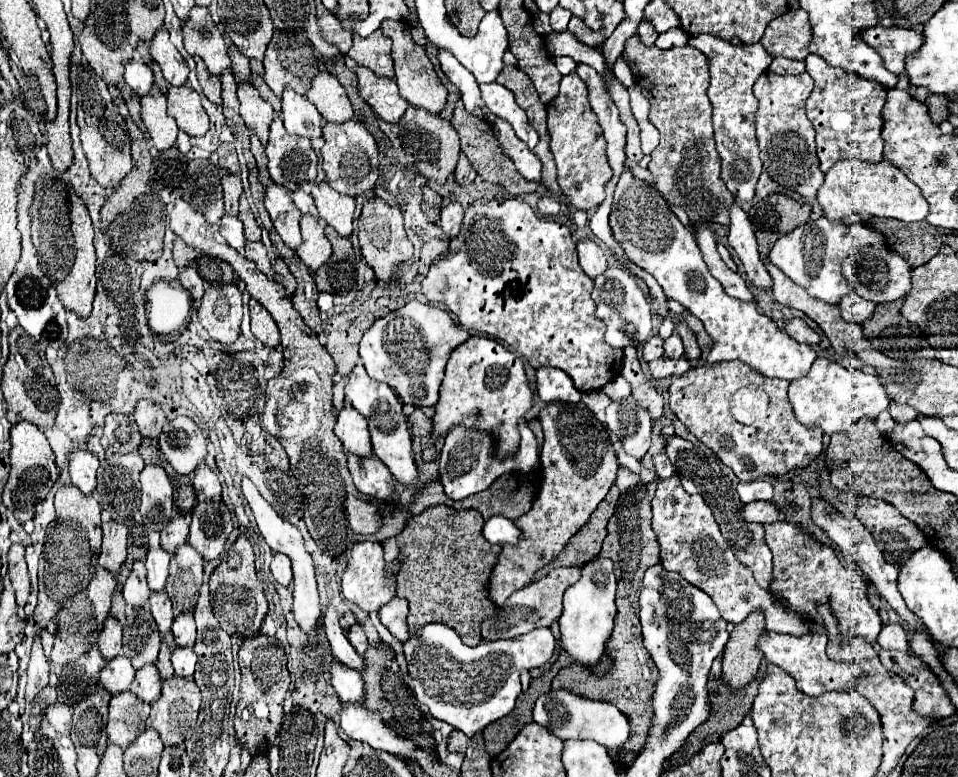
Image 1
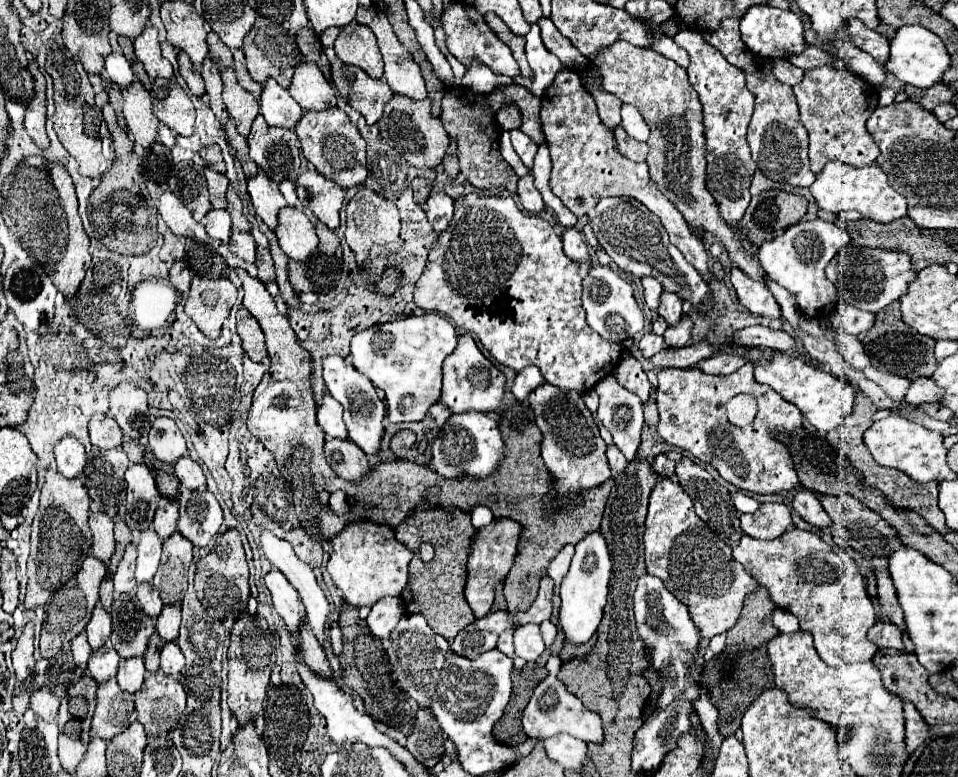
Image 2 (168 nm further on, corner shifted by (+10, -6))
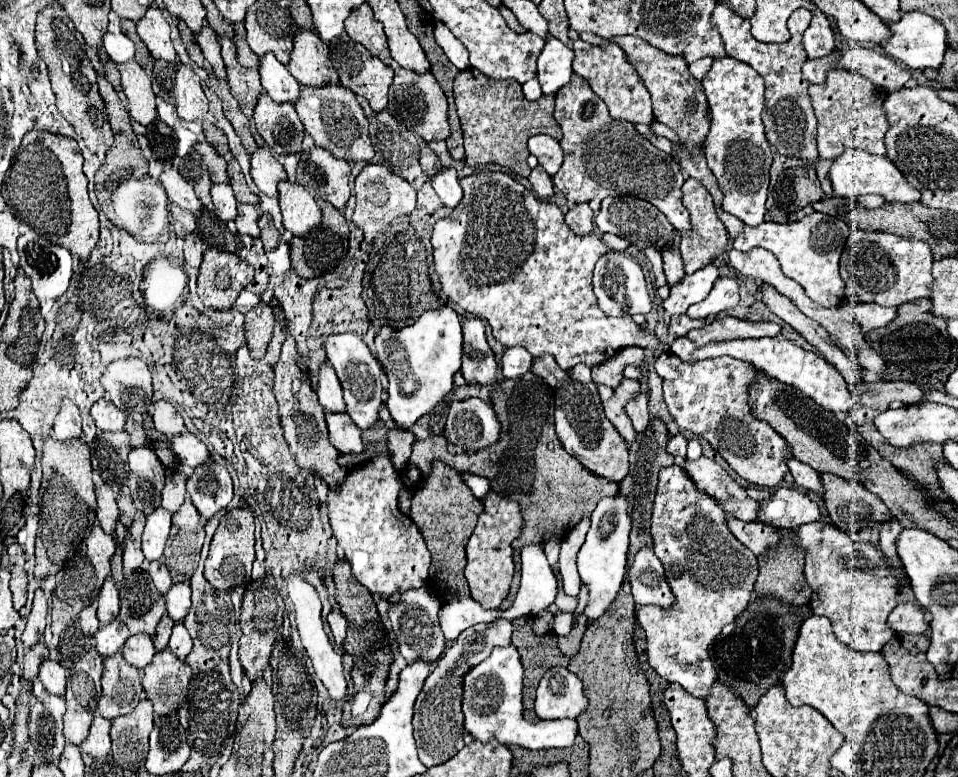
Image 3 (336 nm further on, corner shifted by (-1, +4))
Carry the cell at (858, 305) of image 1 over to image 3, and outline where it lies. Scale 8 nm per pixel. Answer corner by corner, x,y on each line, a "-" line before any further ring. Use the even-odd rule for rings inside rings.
855,304
853,314
855,320
861,324
863,332
869,332
873,328
889,324
895,318
897,308
881,308
879,304

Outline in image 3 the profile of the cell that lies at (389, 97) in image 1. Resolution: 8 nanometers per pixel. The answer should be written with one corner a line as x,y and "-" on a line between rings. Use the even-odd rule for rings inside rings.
343,34
341,38
329,44
329,60
333,62
333,66
337,66
341,86
353,90
357,96
363,96
375,112
381,112
387,108
387,90
393,82
393,70
387,64
371,56
365,48
361,48
361,44
351,40
347,34

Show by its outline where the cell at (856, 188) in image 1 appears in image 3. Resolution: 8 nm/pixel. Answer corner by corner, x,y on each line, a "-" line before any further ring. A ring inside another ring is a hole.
845,150
839,158
835,158
829,170
829,178
835,196
843,198
857,198
861,194
879,194
885,198
885,202
909,204
919,200
919,192
913,186
909,186
909,182
901,176
901,172
893,166
893,162
887,156
875,156
863,150

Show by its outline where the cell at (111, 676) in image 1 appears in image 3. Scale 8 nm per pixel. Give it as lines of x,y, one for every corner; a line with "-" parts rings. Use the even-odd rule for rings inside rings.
113,620
111,624
101,626
97,630
95,648
103,658
109,658
109,656
121,652
127,638
129,638
129,630
125,628
125,624
121,624
121,620

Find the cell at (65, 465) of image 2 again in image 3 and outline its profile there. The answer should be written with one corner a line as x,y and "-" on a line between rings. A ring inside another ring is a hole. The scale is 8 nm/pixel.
63,400
61,412
59,412
59,416
55,420
55,426
53,426
53,434
61,442
77,440
77,438
83,436
83,430
81,430
81,414
79,414
79,408
73,402

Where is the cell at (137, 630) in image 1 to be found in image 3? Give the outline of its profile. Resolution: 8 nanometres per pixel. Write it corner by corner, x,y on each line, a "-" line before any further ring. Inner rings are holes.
143,568
125,574
125,580
119,588
119,600
119,618
129,628
129,632
147,632
149,636
153,636
155,626
165,614
165,598
157,592

